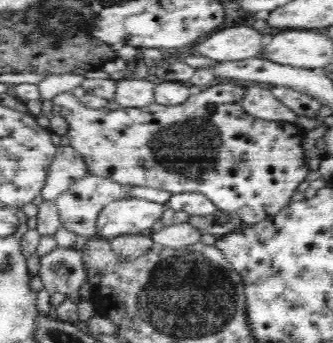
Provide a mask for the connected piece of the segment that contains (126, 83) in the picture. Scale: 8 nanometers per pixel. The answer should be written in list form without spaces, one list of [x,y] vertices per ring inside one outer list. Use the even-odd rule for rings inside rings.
[[[125,78],[116,81],[115,102],[121,108],[139,108],[154,103],[155,84],[146,78],[135,80],[135,78]]]

